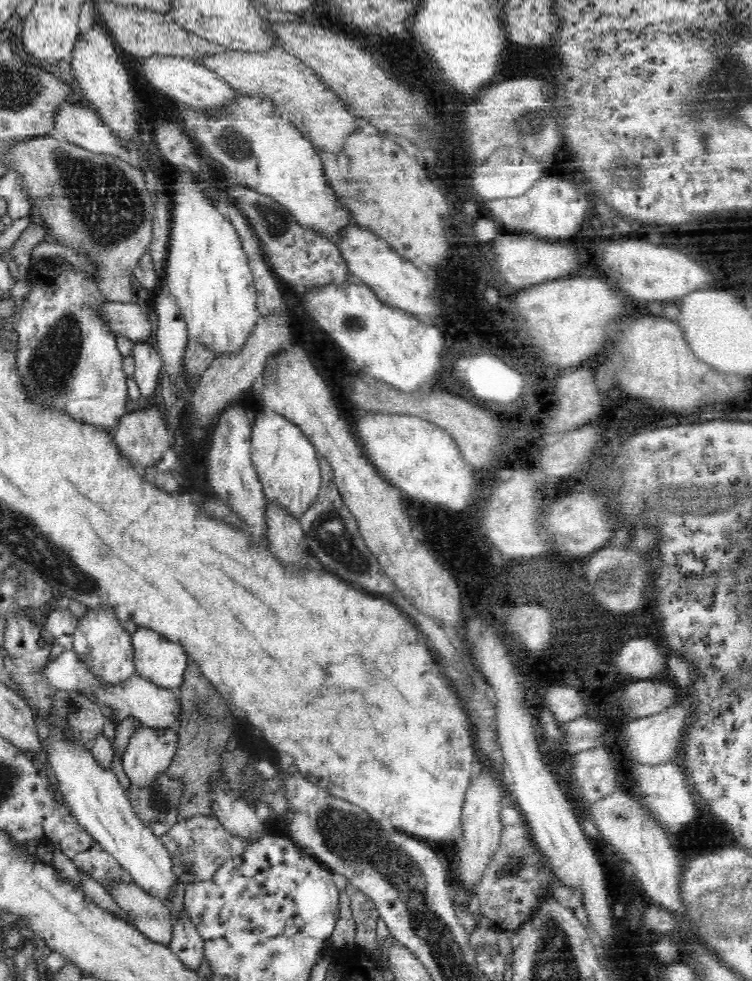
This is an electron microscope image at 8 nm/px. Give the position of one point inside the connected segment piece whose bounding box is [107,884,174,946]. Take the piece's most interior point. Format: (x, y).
(150, 915)

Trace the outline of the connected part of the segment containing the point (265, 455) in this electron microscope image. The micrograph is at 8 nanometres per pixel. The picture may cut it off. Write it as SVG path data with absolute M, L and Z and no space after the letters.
M256 414L251 428L252 460L260 475L265 499L278 501L300 518L315 499L321 485L321 461L313 442L302 429L281 414Z

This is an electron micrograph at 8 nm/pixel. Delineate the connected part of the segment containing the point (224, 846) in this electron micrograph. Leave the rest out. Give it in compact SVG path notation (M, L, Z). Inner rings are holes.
M196 816L178 821L160 838L170 853L173 872L178 882L191 883L209 879L229 858L241 855L251 843L248 837L230 833L222 823L211 816Z

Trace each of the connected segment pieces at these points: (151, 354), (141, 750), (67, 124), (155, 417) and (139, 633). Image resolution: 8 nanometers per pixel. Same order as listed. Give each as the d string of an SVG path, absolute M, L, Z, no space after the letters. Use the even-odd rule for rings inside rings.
M144 341L135 342L132 356L136 361L133 377L141 396L146 400L154 394L158 384L162 366L161 356L156 346Z
M138 725L132 732L122 756L130 783L147 787L156 775L166 771L178 748L178 731Z
M65 104L57 115L56 126L55 131L64 132L68 142L93 153L128 161L128 145L122 143L96 112L86 106Z
M156 404L122 415L117 420L114 433L114 441L120 451L130 457L140 471L162 460L173 445L162 419L162 410Z
M138 627L132 634L135 672L164 689L178 692L185 682L188 653L155 629Z

